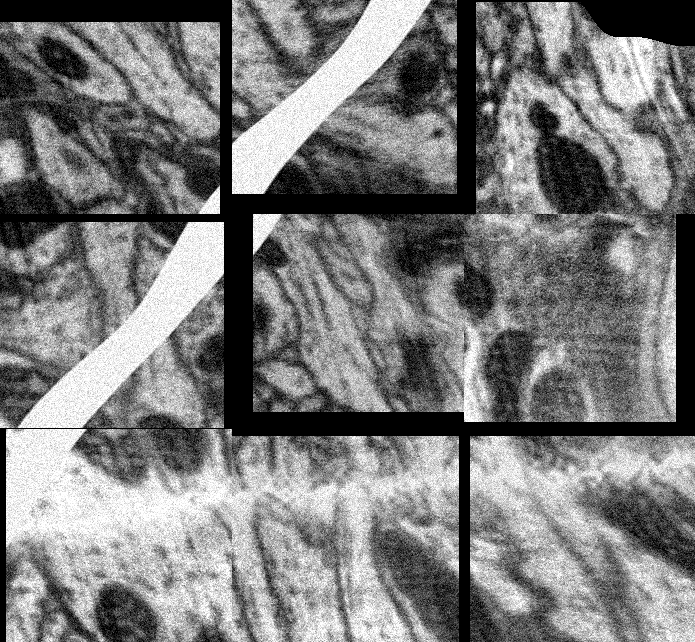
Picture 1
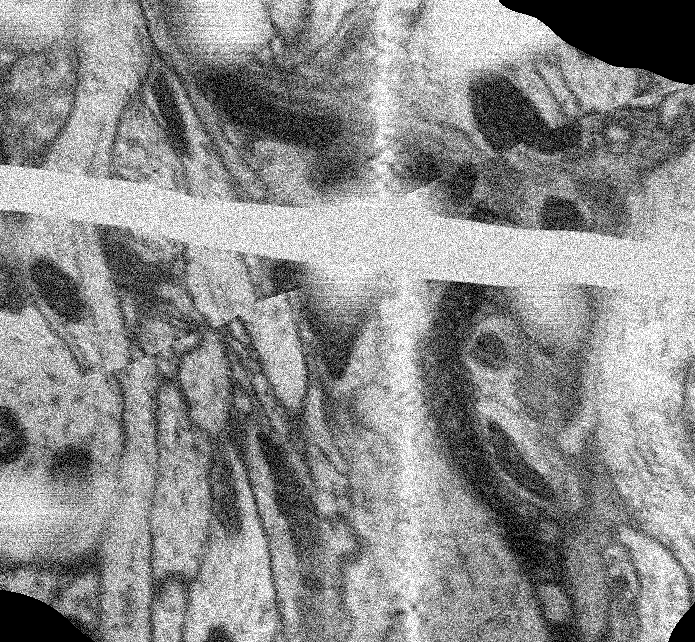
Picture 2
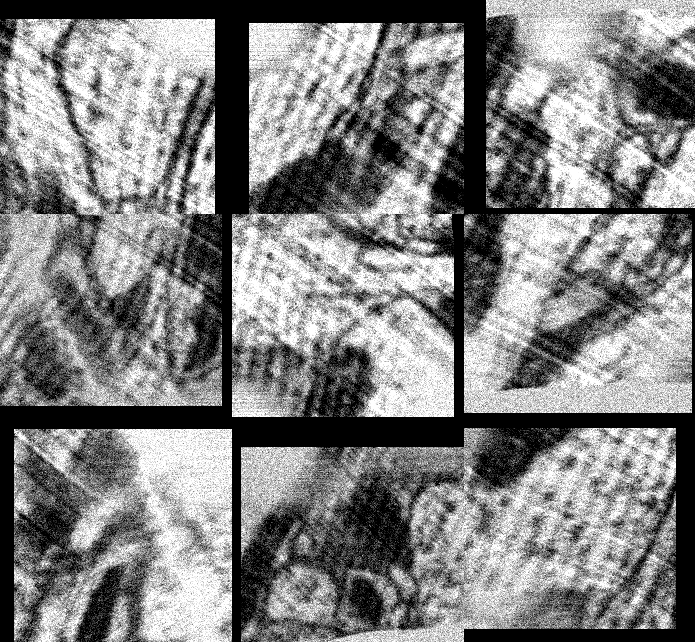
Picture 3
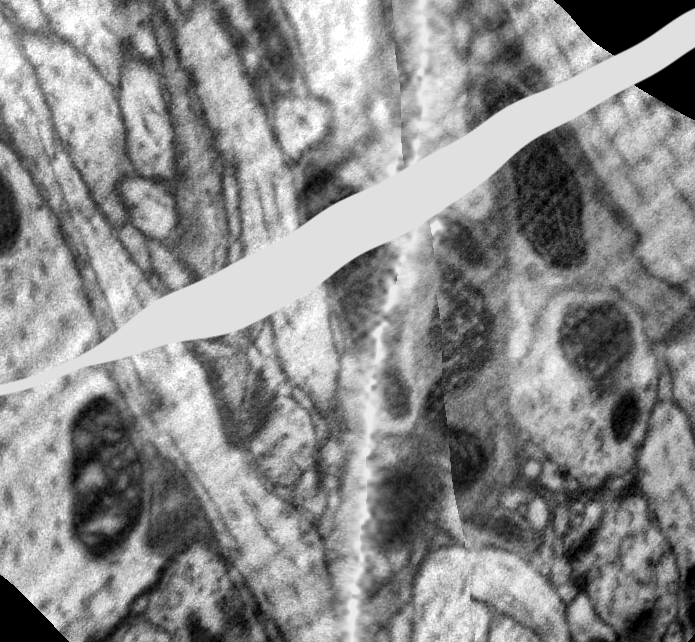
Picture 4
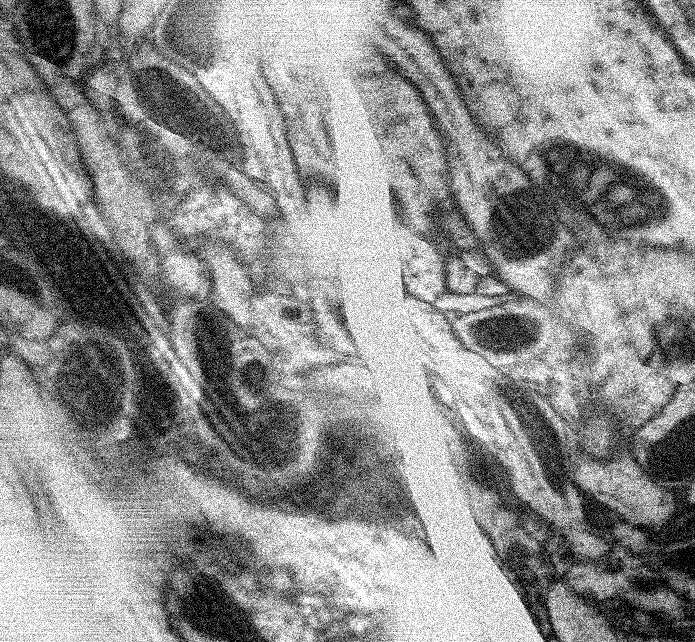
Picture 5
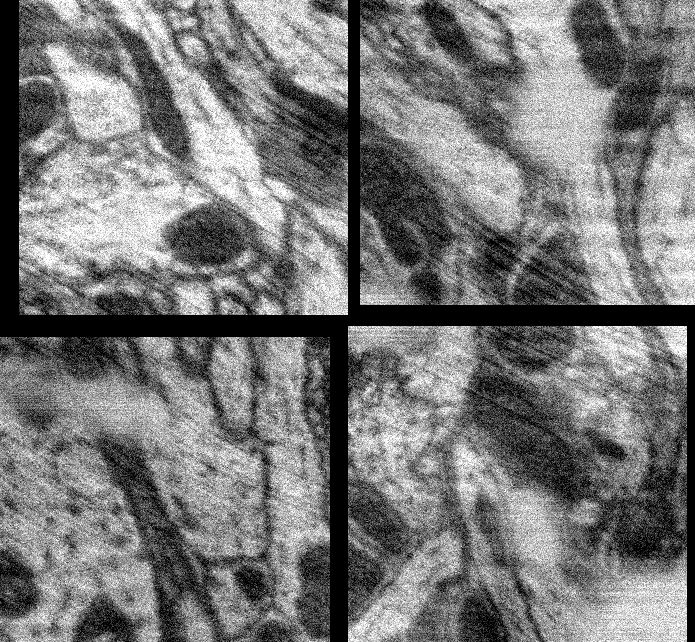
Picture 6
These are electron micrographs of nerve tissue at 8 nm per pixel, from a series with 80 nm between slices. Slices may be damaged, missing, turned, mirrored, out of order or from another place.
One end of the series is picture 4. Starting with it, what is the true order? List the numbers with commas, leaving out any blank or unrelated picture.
4, 2, 1, 5, 6, 3

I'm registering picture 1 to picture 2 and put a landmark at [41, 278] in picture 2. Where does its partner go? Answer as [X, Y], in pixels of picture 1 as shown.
[163, 433]

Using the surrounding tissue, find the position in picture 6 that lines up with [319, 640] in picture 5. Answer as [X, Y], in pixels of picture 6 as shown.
[382, 10]

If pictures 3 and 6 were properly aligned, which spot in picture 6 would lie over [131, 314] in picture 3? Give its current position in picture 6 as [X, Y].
[492, 253]

